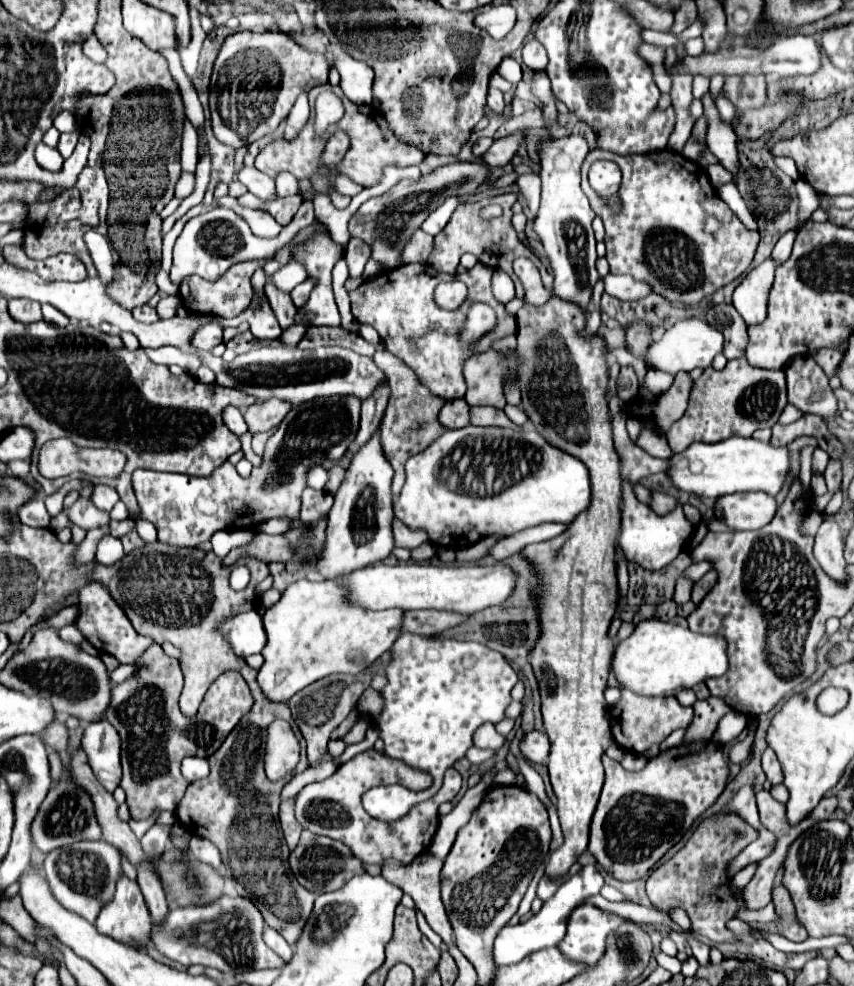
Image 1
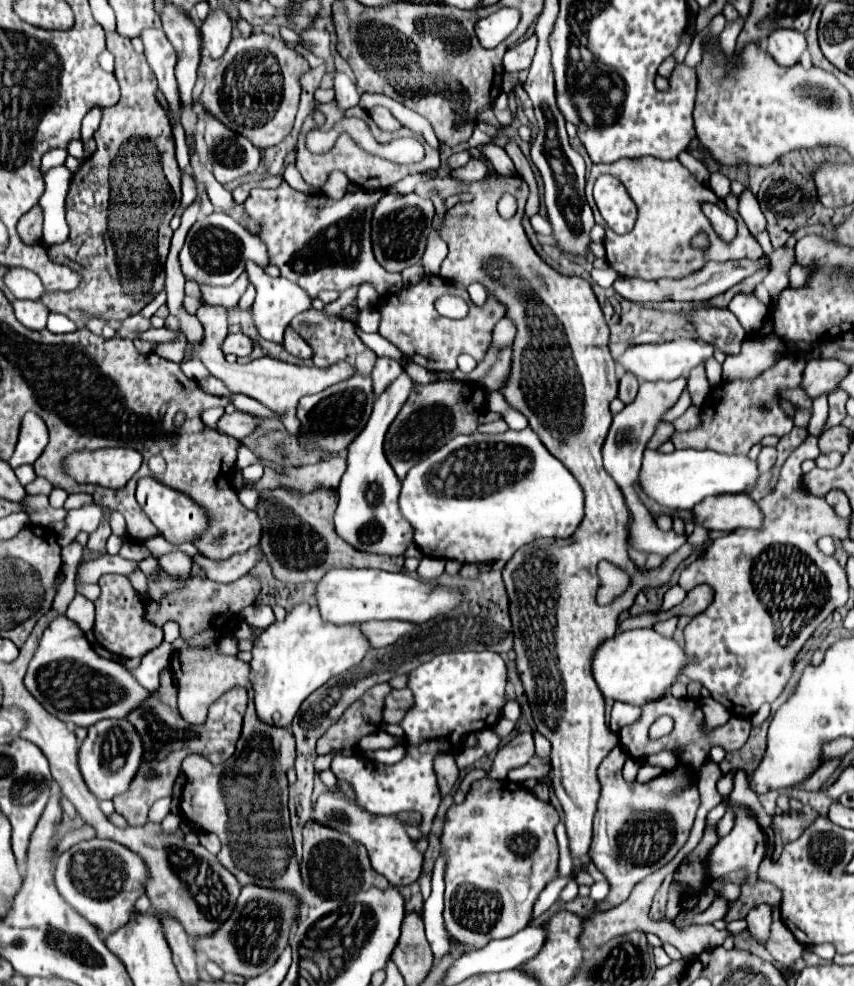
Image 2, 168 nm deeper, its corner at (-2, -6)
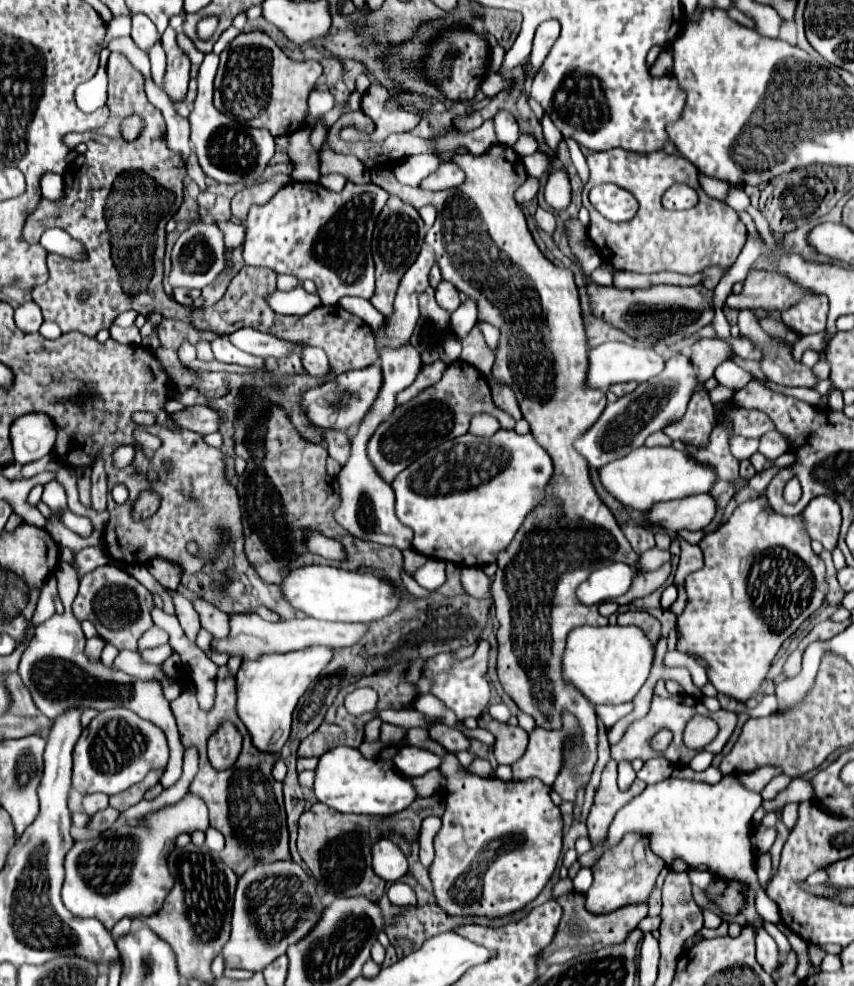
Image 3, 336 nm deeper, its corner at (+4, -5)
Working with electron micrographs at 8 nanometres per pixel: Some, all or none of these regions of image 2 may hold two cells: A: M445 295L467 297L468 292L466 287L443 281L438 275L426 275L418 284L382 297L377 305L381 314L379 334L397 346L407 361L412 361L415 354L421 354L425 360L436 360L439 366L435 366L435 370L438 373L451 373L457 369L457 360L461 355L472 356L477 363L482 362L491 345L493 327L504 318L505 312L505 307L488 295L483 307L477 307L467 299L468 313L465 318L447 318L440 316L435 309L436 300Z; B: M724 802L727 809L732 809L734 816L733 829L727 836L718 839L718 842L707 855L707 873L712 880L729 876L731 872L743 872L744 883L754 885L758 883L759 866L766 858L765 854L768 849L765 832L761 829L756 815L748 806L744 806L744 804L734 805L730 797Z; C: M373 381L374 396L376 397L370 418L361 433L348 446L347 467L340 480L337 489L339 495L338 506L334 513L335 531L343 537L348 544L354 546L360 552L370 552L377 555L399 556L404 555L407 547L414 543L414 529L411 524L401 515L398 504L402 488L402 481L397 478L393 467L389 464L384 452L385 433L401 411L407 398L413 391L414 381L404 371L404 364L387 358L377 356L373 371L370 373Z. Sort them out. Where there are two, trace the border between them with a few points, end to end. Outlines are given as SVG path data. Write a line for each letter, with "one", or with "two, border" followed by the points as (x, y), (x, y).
A: one
B: one
C: two, border (404, 371), (381, 393), (375, 396)

